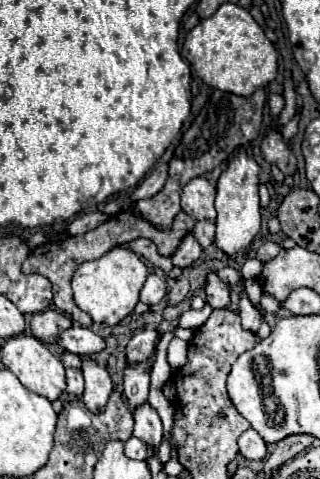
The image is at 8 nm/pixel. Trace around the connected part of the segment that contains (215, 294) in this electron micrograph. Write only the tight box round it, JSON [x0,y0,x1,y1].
[204,274,230,308]

